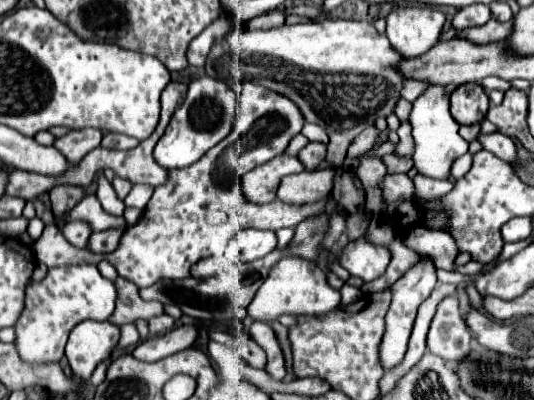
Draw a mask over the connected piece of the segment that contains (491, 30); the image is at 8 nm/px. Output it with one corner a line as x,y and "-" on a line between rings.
490,19
486,25
482,27
470,27
470,29
464,29
464,33
460,33
460,37
464,39
470,39
472,43
488,43
488,41
504,41
512,35
512,27
514,23
508,21
508,23
498,23
496,19

